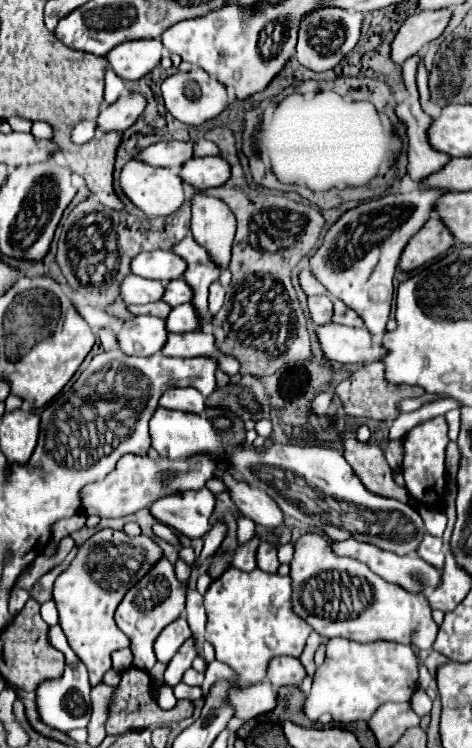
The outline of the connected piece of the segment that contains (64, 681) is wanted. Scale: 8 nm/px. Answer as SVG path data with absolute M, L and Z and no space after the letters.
M52 626L48 631L48 640L66 656L66 668L64 676L58 680L46 680L46 684L40 684L36 690L36 704L40 710L42 720L60 730L74 730L74 728L86 728L90 722L90 682L88 682L88 670L82 660L74 654L74 650L68 646L68 640L60 626Z

